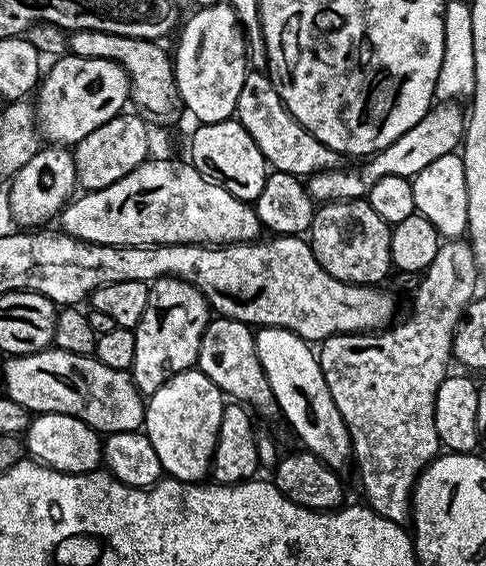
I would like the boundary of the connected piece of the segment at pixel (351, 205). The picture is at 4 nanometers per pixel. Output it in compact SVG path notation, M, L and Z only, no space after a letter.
M342 200L318 205L311 225L307 238L315 252L315 260L319 260L321 267L331 276L362 286L381 284L385 277L390 277L393 232L389 223L377 215L367 200Z

